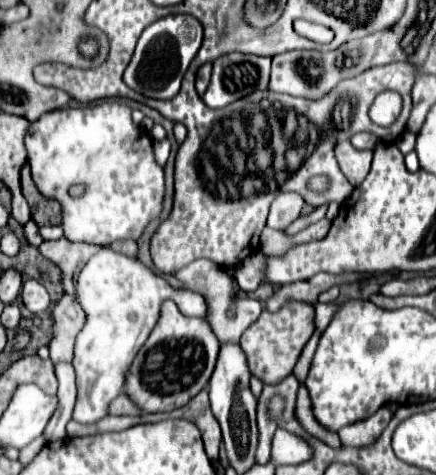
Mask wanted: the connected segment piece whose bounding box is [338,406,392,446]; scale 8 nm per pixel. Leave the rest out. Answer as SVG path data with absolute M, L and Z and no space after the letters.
M382 406L376 414L368 416L366 420L358 420L340 428L338 436L344 446L368 446L368 442L374 442L374 438L388 426L390 418L392 412L386 406Z

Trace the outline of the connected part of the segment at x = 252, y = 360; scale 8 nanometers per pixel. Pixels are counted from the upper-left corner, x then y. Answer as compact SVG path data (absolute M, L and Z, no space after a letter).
M288 300L276 314L262 312L256 324L252 324L240 340L250 372L258 376L264 384L276 384L288 374L292 374L302 348L306 346L306 342L314 332L316 326L314 316L316 316L314 304L300 302L300 300Z

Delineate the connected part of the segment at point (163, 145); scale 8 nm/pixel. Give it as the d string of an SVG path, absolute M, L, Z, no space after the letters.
M167 138L154 143L154 150L156 150L156 160L158 164L166 164L171 151L170 140Z

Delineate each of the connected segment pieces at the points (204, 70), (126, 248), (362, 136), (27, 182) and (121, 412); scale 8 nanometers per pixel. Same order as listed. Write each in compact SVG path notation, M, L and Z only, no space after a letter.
M208 62L198 70L198 74L196 74L196 90L198 90L198 94L202 96L204 92L206 92L206 88L208 88L208 82L210 82L212 72L212 63Z
M114 242L112 248L116 252L124 252L126 256L132 256L132 258L138 256L138 244L136 242Z
M360 132L360 134L354 134L350 142L352 142L358 150L372 150L374 144L377 142L377 138L374 138L374 136L368 134L368 132Z
M24 164L22 168L22 194L28 200L28 204L32 206L32 218L38 226L46 226L46 224L54 224L54 226L62 226L62 208L56 200L46 198L34 184L32 176L30 176L30 166Z
M120 394L110 406L110 414L114 414L114 416L140 416L142 410L130 400L128 394Z

